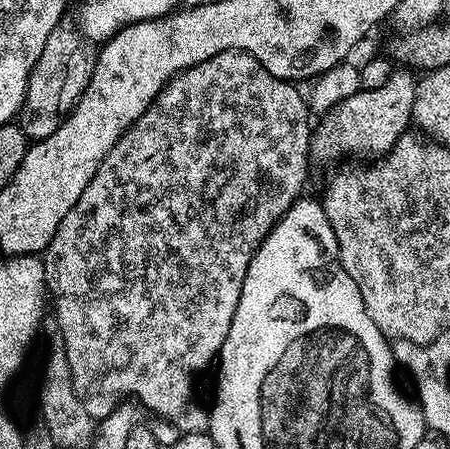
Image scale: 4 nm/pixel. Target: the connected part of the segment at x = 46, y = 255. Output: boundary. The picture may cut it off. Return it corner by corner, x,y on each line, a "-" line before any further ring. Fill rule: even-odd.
223,51
182,73
178,73
158,93
158,97
122,133
122,137
106,153
102,165
98,165
98,173
90,177
90,185
86,185
82,197
74,201
74,209
62,217
62,225
58,225
58,233
50,241
50,245
42,252
44,260
44,282
47,294
56,302
56,321
60,325
62,346
66,359
70,361
70,373
74,393
78,393
78,401
82,401
86,413
94,420
102,420
120,403
135,400
145,412
153,411
156,417
172,423
182,433
204,433
208,431
209,412
196,400
196,391
192,386
196,383
196,374
215,360
226,341
226,333
230,333
230,321
234,321
234,309
238,309
238,301
242,297
242,285
246,281
246,269
254,257
254,253
262,245
280,218
296,204
296,200
305,194
304,182
308,179
308,159
312,146
313,124
308,124
310,112
305,96
300,95
299,86
287,79
274,77
260,64
253,55
244,51

